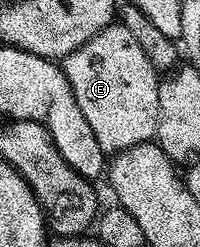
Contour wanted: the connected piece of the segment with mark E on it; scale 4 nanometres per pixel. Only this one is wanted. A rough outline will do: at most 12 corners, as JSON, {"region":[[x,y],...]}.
{"region":[[124,24],[66,56],[105,155],[155,137],[160,74]]}

